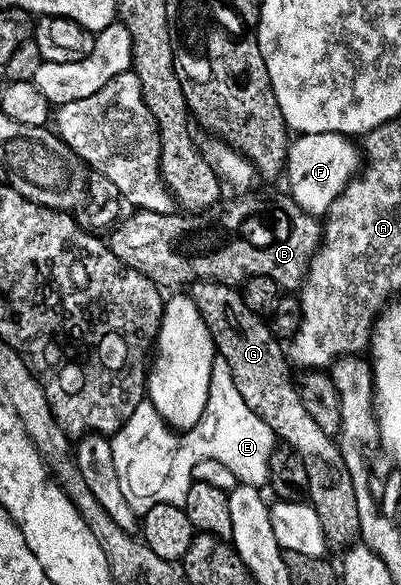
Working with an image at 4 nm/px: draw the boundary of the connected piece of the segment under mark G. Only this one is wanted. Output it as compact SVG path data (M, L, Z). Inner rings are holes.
M199 280L192 288L195 306L199 306L199 314L203 314L207 330L211 330L216 355L227 360L243 401L251 406L255 415L267 422L278 441L293 448L295 454L303 458L309 487L307 502L319 516L328 547L348 549L358 539L361 530L355 486L351 482L351 474L347 474L347 462L343 462L336 439L322 430L303 407L294 377L289 377L291 364L282 341L273 335L272 327L262 317L247 310L247 302L243 302L236 287L217 280Z

